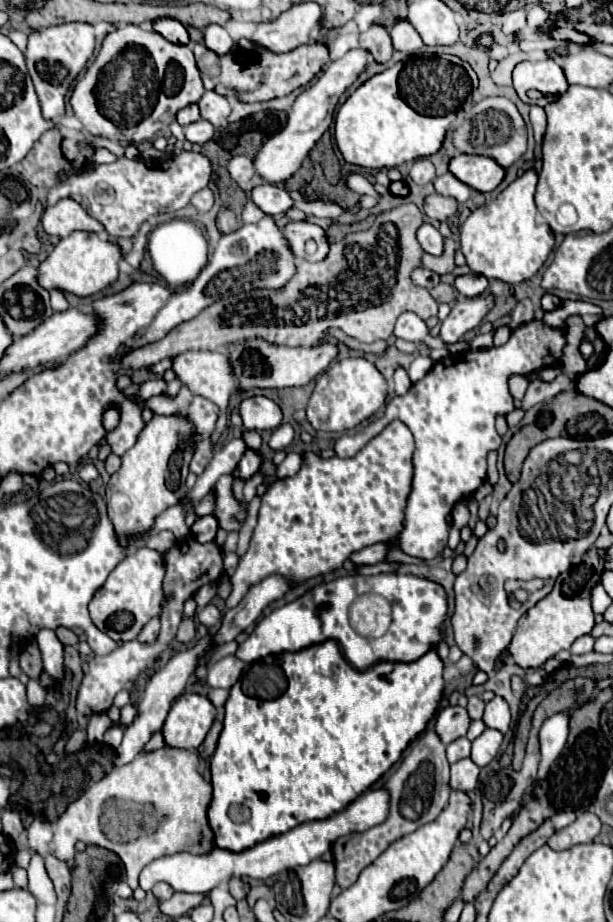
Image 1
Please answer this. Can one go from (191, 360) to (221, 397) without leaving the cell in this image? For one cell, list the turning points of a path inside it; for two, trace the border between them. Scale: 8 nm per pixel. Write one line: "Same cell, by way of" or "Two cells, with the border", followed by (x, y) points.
Same cell, by way of (216, 388)

